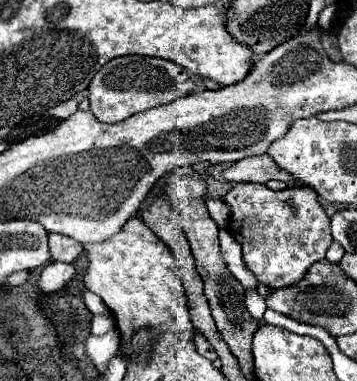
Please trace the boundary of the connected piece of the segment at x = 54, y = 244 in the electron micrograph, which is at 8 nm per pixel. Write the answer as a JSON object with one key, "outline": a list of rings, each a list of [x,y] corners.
{"outline":[[[50,234],[48,240],[50,240],[50,254],[58,262],[72,264],[82,254],[82,244],[76,242],[74,238],[70,238],[70,236]]]}

